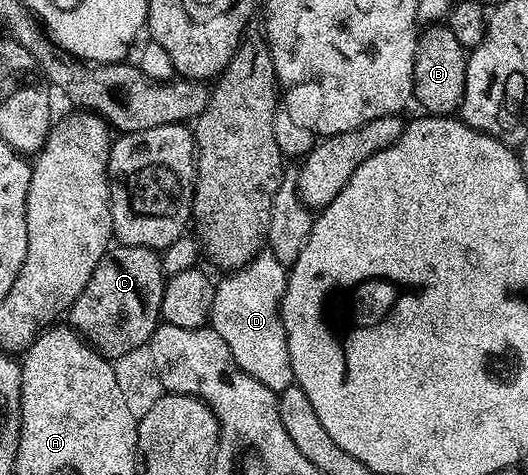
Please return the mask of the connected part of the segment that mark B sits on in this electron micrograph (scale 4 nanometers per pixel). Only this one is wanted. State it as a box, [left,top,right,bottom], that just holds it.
[413,24,467,116]

